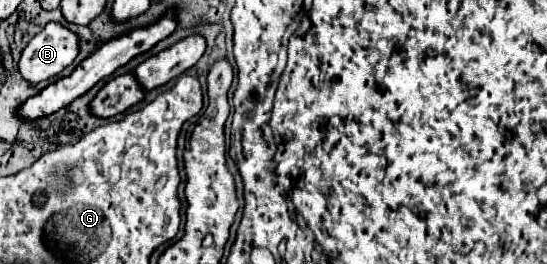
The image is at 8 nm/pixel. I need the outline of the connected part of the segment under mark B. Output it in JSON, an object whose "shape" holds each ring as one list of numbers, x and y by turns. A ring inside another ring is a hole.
{"shape":[[48,22,22,50,18,70,26,82,38,84,58,76,76,56,78,36,62,24]]}

